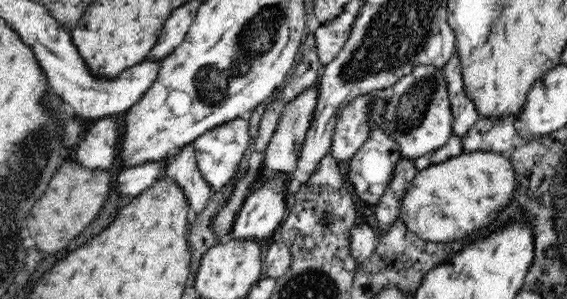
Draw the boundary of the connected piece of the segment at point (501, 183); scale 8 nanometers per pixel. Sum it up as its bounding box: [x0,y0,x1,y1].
[399,153,515,242]

